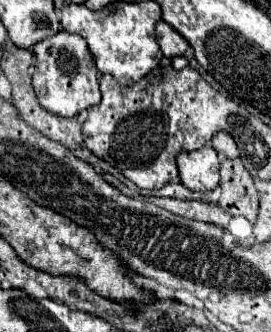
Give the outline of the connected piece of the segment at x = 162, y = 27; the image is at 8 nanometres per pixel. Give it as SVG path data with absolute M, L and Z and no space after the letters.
M161 20L157 24L157 30L155 32L157 32L157 42L161 46L163 56L175 58L175 56L185 56L187 54L187 50L189 50L187 40L177 30L173 30L167 22Z

